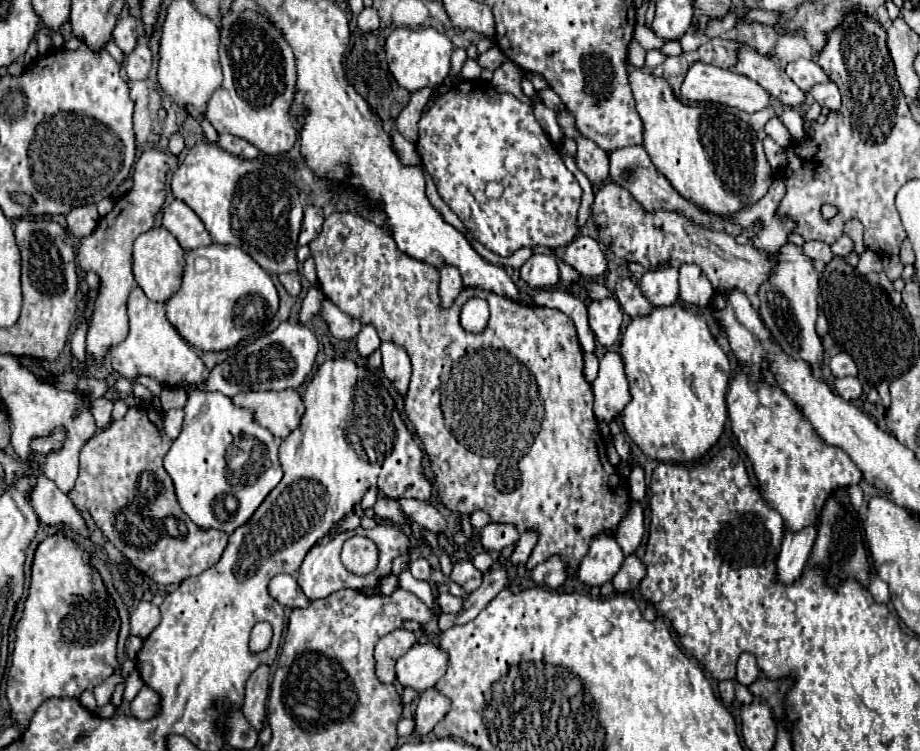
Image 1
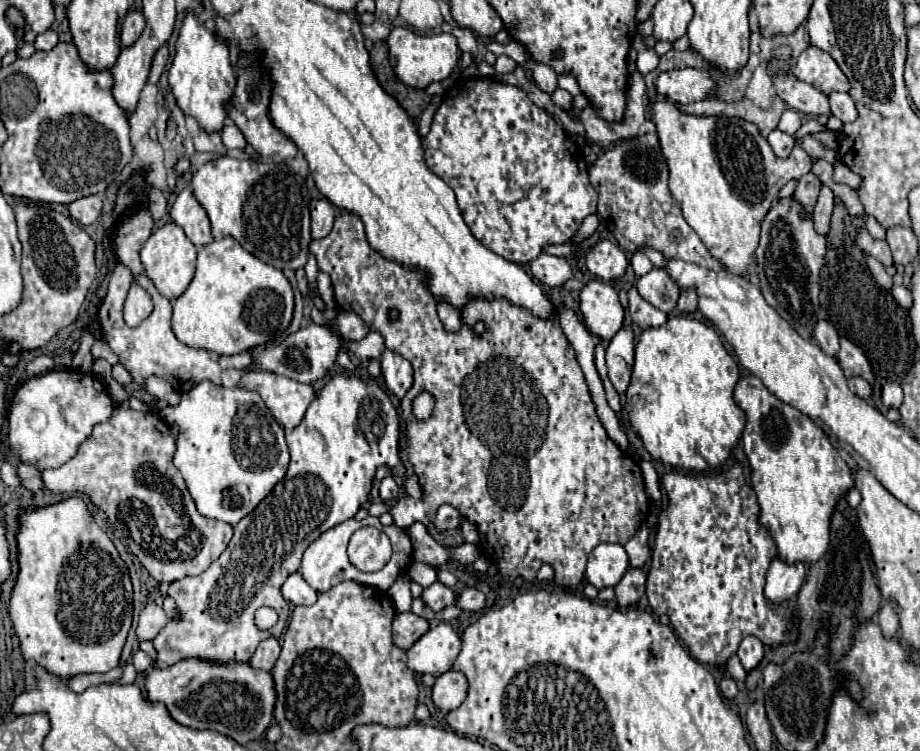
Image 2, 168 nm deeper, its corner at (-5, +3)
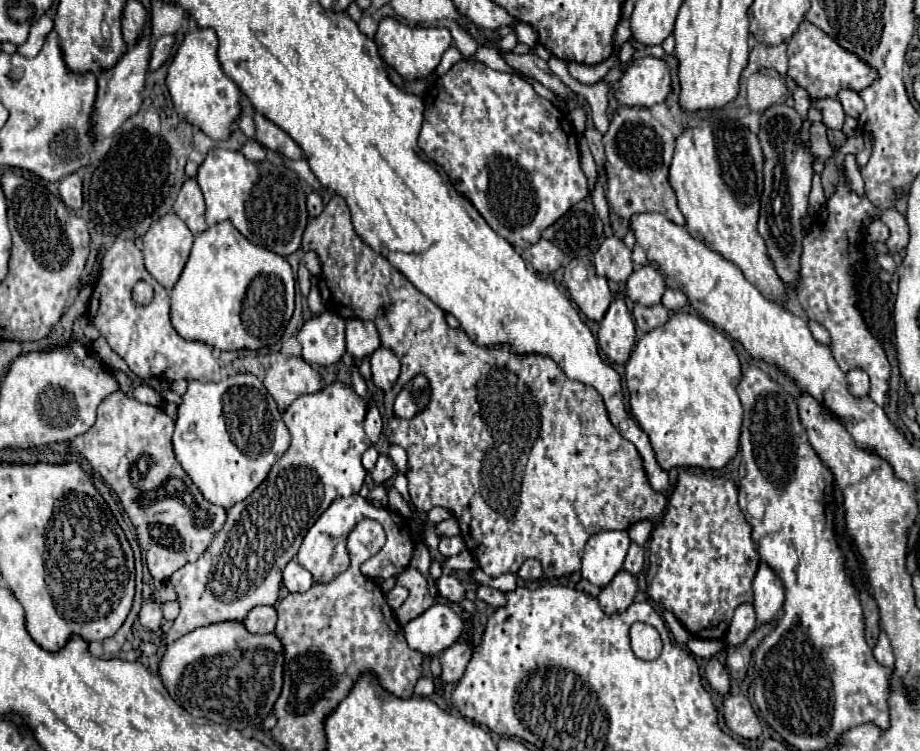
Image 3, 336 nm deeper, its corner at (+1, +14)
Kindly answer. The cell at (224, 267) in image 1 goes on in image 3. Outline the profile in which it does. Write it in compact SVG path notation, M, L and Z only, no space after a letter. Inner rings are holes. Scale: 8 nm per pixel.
M231 222L201 232L185 270L171 290L171 322L185 340L199 340L219 350L259 350L275 344L293 314L293 272L289 262L251 244Z

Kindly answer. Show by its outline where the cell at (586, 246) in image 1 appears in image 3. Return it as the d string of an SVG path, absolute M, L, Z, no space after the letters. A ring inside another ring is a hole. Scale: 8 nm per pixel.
M609 236L597 248L593 256L597 274L603 274L611 282L625 282L633 272L631 250L617 236Z

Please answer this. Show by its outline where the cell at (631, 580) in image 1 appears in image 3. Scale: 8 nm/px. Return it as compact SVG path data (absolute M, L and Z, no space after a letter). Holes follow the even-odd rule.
M621 570L617 572L617 576L603 588L603 592L599 594L599 604L601 608L607 612L607 614L613 614L613 612L623 612L627 610L627 606L633 602L637 594L637 578L627 572L627 570Z

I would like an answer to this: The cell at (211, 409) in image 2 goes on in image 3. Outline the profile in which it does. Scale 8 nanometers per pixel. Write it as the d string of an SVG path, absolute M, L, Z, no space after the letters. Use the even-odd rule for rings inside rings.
M237 374L221 382L189 382L187 392L181 396L181 404L177 408L173 452L187 476L211 504L229 510L233 504L243 502L267 478L271 466L283 456L287 448L289 432L281 420L277 404L253 374Z

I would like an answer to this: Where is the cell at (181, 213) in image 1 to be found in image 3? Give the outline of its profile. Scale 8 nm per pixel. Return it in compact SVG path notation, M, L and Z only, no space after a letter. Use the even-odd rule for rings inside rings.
M185 180L177 198L175 198L175 204L173 204L173 212L189 226L189 230L193 234L201 234L207 224L203 226L205 222L205 202L203 202L203 194L197 186L195 180Z

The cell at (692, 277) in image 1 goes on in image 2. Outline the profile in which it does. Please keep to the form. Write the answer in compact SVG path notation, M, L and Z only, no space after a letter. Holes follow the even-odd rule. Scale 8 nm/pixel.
M693 289L681 291L679 303L677 303L677 311L681 313L693 313L697 309L697 293Z

